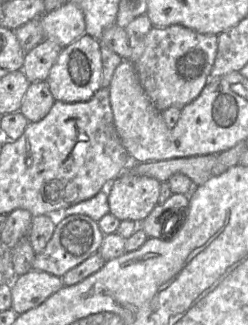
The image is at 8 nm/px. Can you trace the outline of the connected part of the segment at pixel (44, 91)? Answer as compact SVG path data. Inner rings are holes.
M46 81L31 83L22 100L20 112L30 123L36 123L50 112L55 99Z

